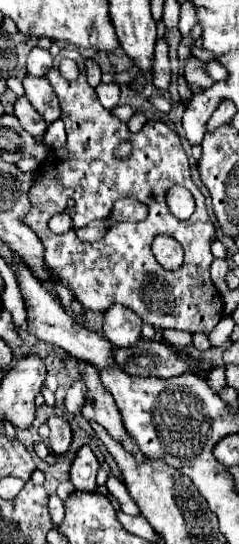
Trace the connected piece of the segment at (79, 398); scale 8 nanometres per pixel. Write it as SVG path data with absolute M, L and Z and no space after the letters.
M81 379L75 381L73 387L71 387L71 389L67 391L67 395L65 395L65 407L67 407L69 413L73 413L73 415L81 413L81 407L83 407L83 403L85 403L85 393L87 393L87 391L85 391Z

